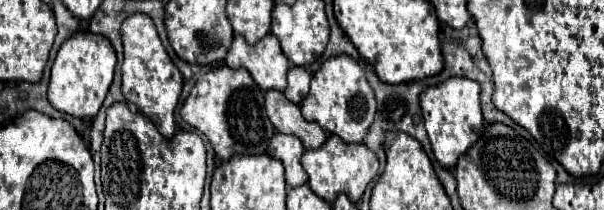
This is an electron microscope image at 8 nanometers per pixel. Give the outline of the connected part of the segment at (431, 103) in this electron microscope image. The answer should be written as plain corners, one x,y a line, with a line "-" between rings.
448,78
446,82
426,88
420,96
420,106
428,130
428,138
432,144
432,152
438,164
446,170
452,170
458,158
474,146
474,142
482,136
484,118
480,112
480,84
470,78

